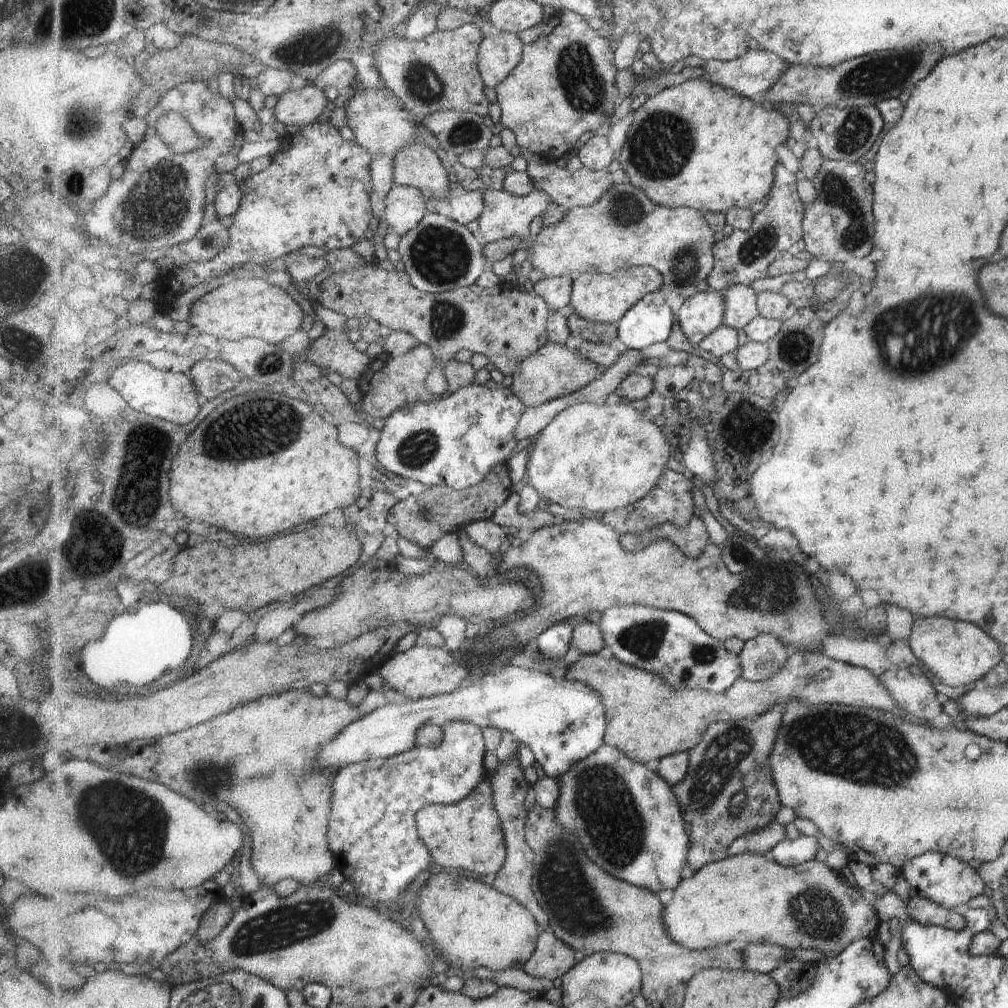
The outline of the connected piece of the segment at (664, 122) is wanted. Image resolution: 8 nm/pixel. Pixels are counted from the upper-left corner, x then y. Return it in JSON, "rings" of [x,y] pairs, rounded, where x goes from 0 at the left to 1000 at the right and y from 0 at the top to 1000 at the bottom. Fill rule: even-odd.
{"rings":[[[695,76],[684,78],[675,84],[664,86],[654,93],[644,96],[639,104],[636,104],[634,108],[628,111],[628,115],[629,119],[623,129],[620,142],[615,149],[615,154],[612,157],[625,181],[631,186],[634,186],[638,190],[641,190],[642,194],[644,194],[648,200],[654,200],[656,204],[662,206],[686,205],[696,211],[707,209],[717,211],[718,213],[727,205],[743,207],[749,200],[755,200],[757,196],[763,194],[768,185],[769,172],[773,163],[773,155],[771,155],[769,147],[771,147],[773,143],[780,143],[784,136],[785,127],[783,118],[776,111],[771,111],[771,109],[768,108],[760,110],[755,106],[753,100],[747,103],[745,98],[742,99],[740,96],[733,96],[729,94],[727,90],[721,89],[715,84],[710,84]]]}

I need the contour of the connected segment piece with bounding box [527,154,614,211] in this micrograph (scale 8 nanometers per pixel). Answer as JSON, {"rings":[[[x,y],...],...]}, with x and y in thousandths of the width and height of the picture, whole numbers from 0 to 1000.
{"rings":[[[529,153],[528,158],[523,163],[523,172],[528,177],[532,188],[546,192],[549,200],[559,205],[561,209],[565,209],[572,205],[588,204],[593,198],[596,198],[598,191],[609,184],[604,177],[606,173],[601,169],[587,170],[585,167],[578,165],[566,171],[553,165],[551,160],[545,159],[536,153]]]}

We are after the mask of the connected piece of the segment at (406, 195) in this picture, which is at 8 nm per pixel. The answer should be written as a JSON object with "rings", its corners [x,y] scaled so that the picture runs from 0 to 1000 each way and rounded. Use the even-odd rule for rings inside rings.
{"rings":[[[393,184],[383,196],[381,218],[385,223],[384,230],[386,232],[395,232],[398,236],[401,232],[410,228],[428,207],[428,201],[424,199],[423,194],[416,187],[408,184]]]}

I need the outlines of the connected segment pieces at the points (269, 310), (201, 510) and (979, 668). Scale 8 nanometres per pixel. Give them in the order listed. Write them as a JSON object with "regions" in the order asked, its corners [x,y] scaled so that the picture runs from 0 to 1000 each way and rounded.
{"regions":[[[[263,276],[231,277],[191,300],[186,319],[191,326],[208,331],[216,338],[255,334],[278,342],[281,337],[299,327],[301,315],[305,313],[291,295],[278,285],[269,284]]],[[[267,389],[241,391],[219,401],[205,417],[191,429],[174,452],[170,466],[170,494],[173,503],[190,517],[205,518],[209,522],[245,534],[267,534],[287,528],[297,520],[314,517],[330,506],[350,502],[359,492],[357,450],[343,444],[335,437],[332,420],[316,413],[313,405],[293,395]]],[[[908,613],[900,636],[916,666],[924,668],[935,680],[945,683],[961,678],[970,680],[970,676],[996,654],[991,641],[971,623],[938,613]]]]}

